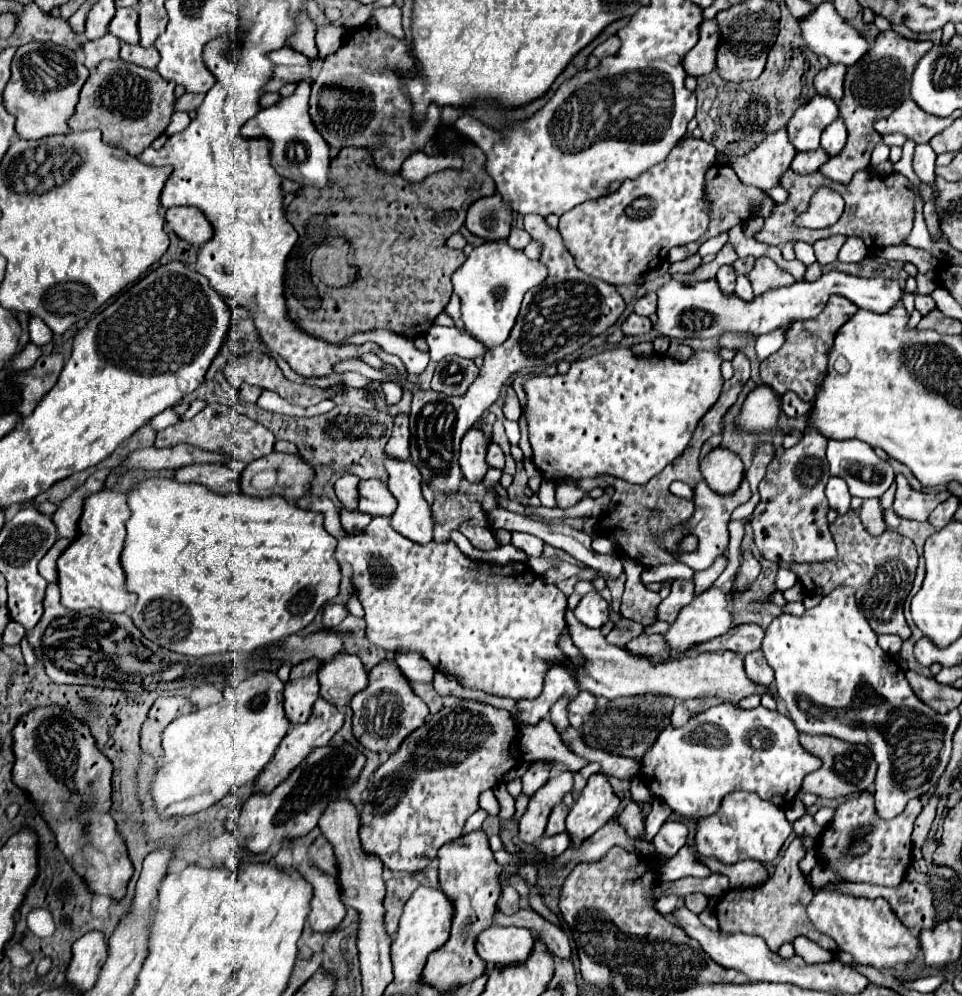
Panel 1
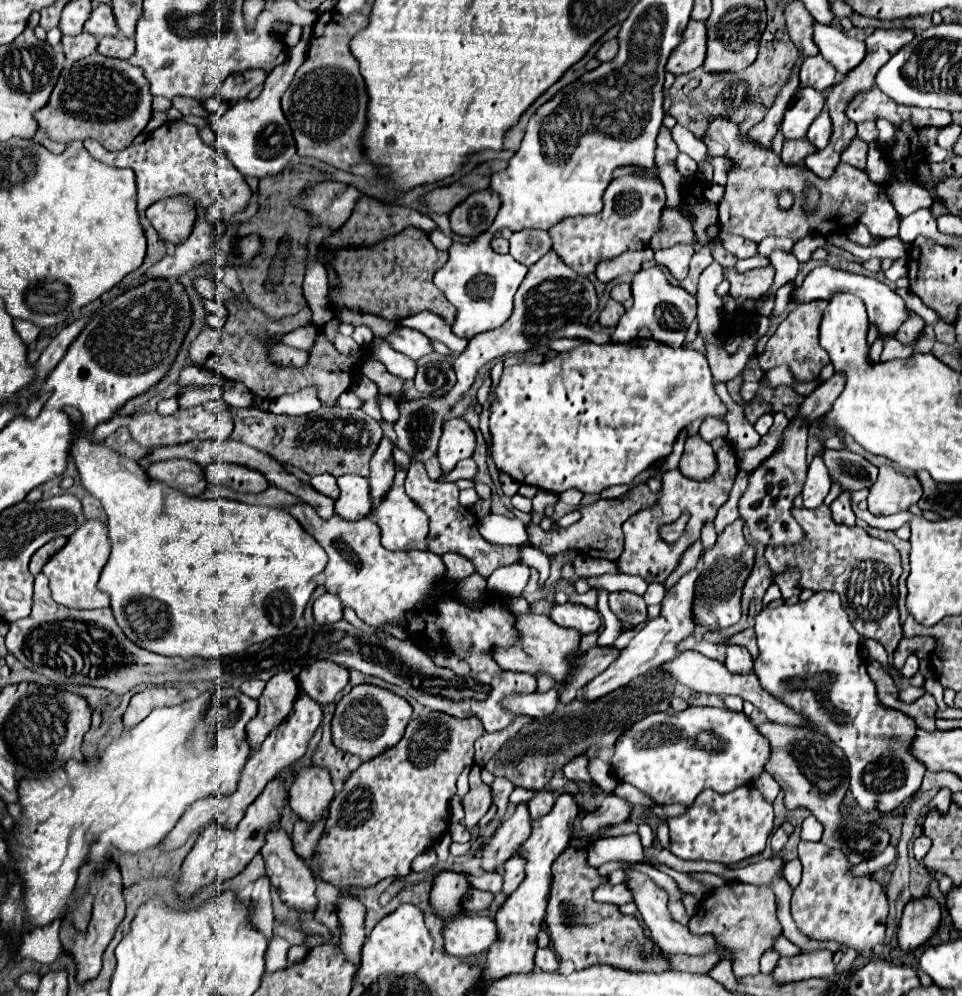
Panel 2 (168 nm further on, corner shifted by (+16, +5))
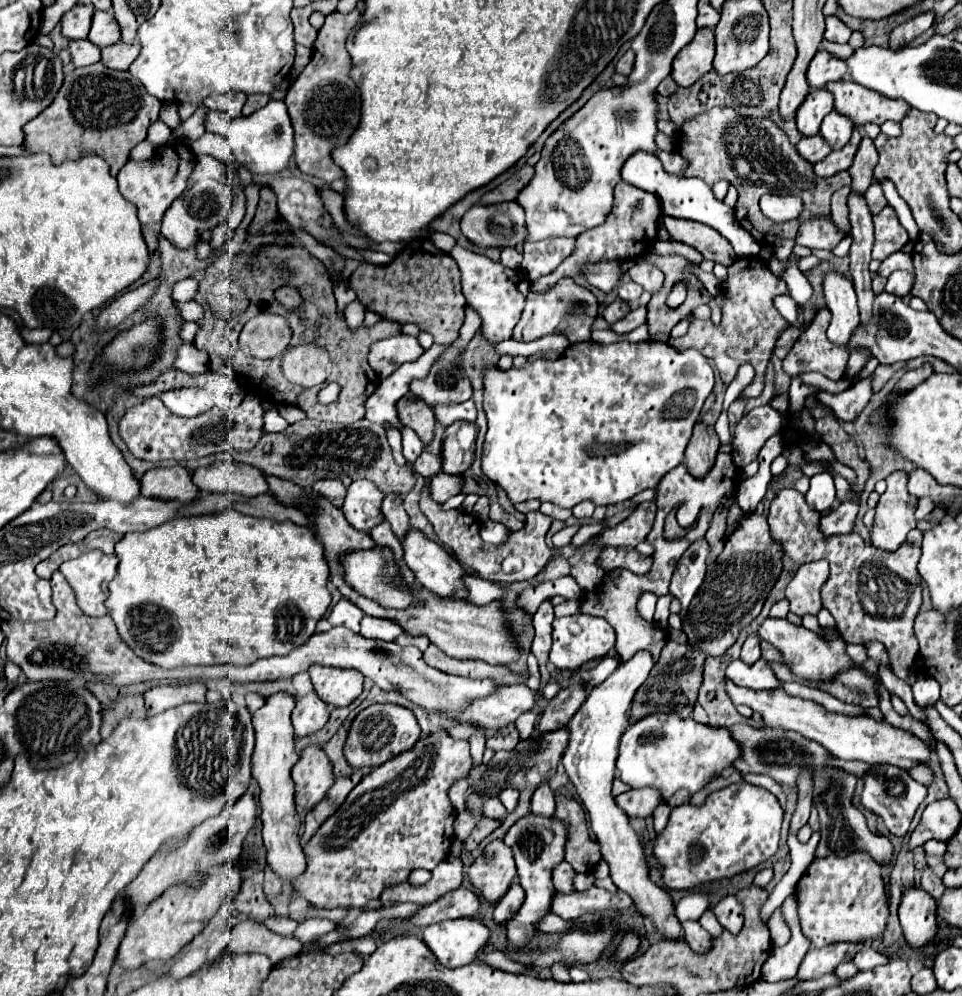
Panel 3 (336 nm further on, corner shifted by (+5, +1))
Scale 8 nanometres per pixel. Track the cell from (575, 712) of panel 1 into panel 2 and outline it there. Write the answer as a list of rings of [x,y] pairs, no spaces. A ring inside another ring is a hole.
[[[556,688],[538,694],[524,694],[524,696],[512,696],[508,698],[508,702],[504,702],[506,710],[510,710],[512,714],[526,714],[532,718],[548,718],[548,714],[552,714],[560,704],[560,694]]]

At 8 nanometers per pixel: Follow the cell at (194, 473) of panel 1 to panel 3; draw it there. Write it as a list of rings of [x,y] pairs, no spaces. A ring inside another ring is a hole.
[[[155,468],[139,478],[141,496],[159,500],[179,500],[191,502],[199,494],[197,486],[191,482],[191,472],[187,468]]]

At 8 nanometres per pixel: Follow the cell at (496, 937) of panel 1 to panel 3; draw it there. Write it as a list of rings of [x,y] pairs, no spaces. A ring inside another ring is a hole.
[[[459,918],[427,926],[419,938],[435,954],[441,966],[459,968],[475,960],[477,952],[489,940],[489,930],[479,920]]]

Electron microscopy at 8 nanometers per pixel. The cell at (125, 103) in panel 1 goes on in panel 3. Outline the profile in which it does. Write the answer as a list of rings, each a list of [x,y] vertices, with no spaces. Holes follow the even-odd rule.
[[[97,62],[87,68],[75,68],[65,74],[65,82],[57,92],[55,100],[51,102],[51,106],[47,106],[39,116],[35,116],[23,126],[23,136],[25,136],[23,146],[29,154],[35,152],[49,154],[53,164],[61,164],[65,158],[81,160],[83,156],[93,154],[103,158],[109,164],[109,172],[117,176],[117,172],[127,164],[131,148],[137,146],[141,140],[145,140],[147,128],[159,118],[159,110],[161,102],[155,96],[147,94],[145,86],[137,78],[133,78],[127,70],[125,72],[107,70],[107,66]]]

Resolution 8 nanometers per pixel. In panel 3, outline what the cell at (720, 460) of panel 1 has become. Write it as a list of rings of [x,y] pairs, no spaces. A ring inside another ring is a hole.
[[[697,422],[693,428],[693,436],[685,450],[685,466],[691,476],[701,478],[711,470],[715,462],[715,454],[719,450],[719,438],[711,426]]]

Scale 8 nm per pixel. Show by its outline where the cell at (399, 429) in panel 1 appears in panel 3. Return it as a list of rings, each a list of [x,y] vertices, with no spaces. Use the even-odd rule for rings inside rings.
[[[387,494],[383,500],[383,514],[385,520],[391,524],[391,530],[397,536],[397,540],[403,540],[403,536],[409,530],[409,516],[403,510],[403,500]]]

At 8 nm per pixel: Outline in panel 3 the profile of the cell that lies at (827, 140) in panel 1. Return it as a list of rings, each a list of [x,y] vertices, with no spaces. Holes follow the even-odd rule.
[[[831,110],[831,112],[825,116],[823,124],[821,124],[821,136],[829,142],[829,146],[831,146],[833,150],[839,150],[845,142],[849,142],[851,132],[853,132],[855,126],[857,126],[857,124],[855,124],[851,118],[839,114],[837,110]]]

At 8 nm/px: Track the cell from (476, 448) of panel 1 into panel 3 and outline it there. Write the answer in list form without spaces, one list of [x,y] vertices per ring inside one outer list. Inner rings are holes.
[[[455,422],[449,428],[445,428],[443,434],[443,448],[441,448],[441,458],[443,458],[443,472],[459,476],[465,474],[473,462],[475,456],[475,444],[469,448],[463,448],[459,444],[457,432],[461,430],[465,422]]]

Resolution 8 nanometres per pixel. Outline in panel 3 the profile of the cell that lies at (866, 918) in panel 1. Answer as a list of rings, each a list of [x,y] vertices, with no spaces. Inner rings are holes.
[[[861,850],[847,856],[827,856],[813,860],[797,882],[795,896],[801,932],[815,948],[835,942],[871,942],[883,934],[885,922],[889,918],[881,868],[867,852]]]

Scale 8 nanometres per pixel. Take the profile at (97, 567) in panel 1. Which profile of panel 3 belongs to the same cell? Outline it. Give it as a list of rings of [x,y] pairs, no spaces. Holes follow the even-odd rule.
[[[85,552],[75,560],[65,562],[61,574],[71,582],[71,588],[77,596],[77,606],[87,616],[105,616],[107,608],[103,606],[107,598],[107,584],[117,572],[117,558],[103,556],[103,552]]]

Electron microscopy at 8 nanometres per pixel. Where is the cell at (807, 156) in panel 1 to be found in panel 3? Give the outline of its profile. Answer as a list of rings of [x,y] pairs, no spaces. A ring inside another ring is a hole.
[[[817,134],[817,136],[809,136],[809,138],[801,138],[797,144],[797,150],[805,160],[809,160],[813,164],[813,162],[819,162],[821,158],[825,158],[831,152],[831,146],[823,140],[821,134]]]

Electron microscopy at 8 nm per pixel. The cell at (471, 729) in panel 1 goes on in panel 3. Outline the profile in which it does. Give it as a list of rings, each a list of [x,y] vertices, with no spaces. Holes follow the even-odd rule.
[[[445,730],[421,738],[407,754],[399,754],[399,758],[375,768],[349,792],[343,806],[321,824],[311,836],[311,842],[303,846],[307,868],[291,884],[293,894],[305,898],[313,908],[363,908],[369,900],[379,898],[387,886],[407,882],[411,870],[433,870],[443,858],[447,858],[451,842],[455,840],[455,810],[447,798],[447,790],[457,778],[465,778],[469,768],[469,742],[455,740]]]

